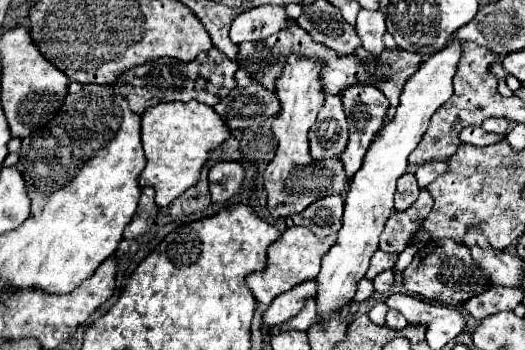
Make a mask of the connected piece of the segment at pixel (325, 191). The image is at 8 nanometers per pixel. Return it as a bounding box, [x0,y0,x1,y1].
[264,54,348,218]

